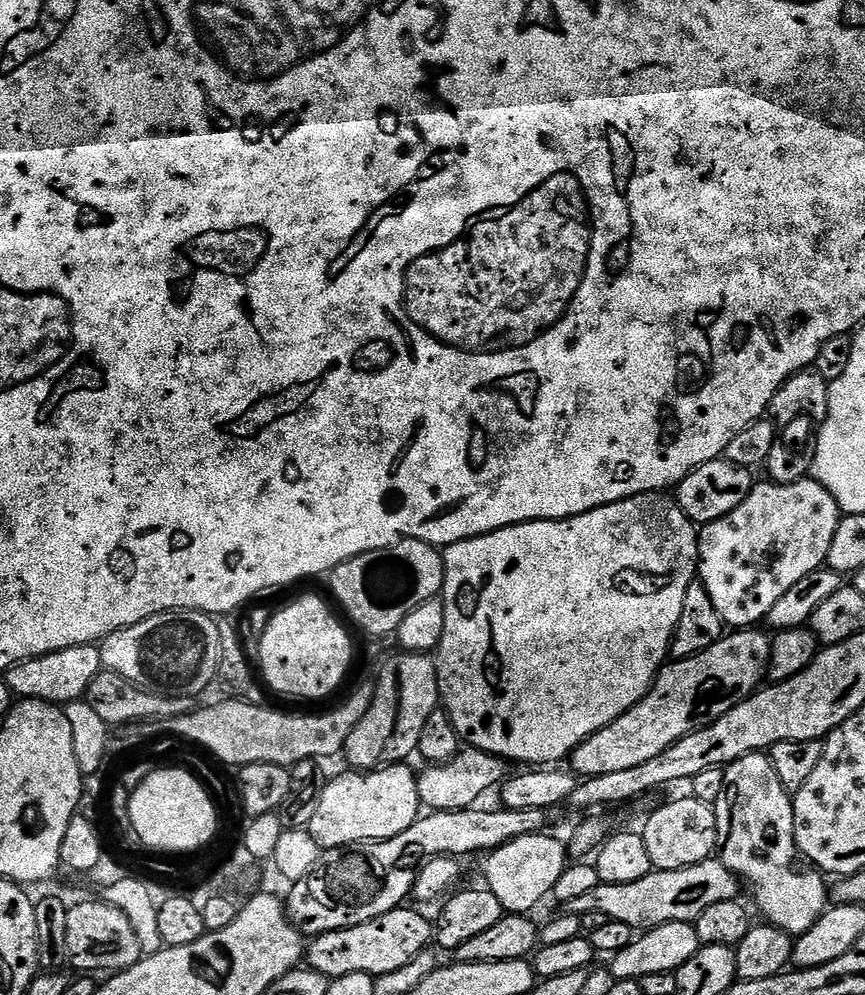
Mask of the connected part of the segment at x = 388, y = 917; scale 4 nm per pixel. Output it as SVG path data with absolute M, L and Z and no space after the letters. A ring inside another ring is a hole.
M401 906L365 924L315 937L306 948L307 967L329 978L359 972L377 977L399 970L406 962L414 962L418 954L429 951L434 940L434 924L429 917L427 920L422 913L408 907Z

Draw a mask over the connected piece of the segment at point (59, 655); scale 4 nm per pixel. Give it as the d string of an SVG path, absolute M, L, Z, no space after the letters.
M94 644L70 646L50 654L30 658L16 664L3 673L3 683L8 685L9 693L20 700L41 700L47 704L65 706L75 700L83 700L88 695L90 682L102 671L100 649Z

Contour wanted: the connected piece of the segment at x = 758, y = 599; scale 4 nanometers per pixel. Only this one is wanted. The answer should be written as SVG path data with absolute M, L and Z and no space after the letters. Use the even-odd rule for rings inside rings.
M805 478L793 484L757 483L752 492L738 506L722 518L703 525L698 532L699 583L706 586L714 610L732 630L748 630L759 622L767 621L774 602L793 586L798 586L806 574L825 567L830 554L830 542L834 542L834 530L838 530L842 519L836 499L817 481Z

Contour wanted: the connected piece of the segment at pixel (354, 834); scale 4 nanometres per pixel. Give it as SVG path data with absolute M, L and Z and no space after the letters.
M407 763L391 764L388 768L377 768L375 772L359 770L345 771L345 776L337 780L329 779L318 804L318 810L307 826L307 831L318 842L322 850L343 848L345 844L363 844L366 840L385 840L402 834L402 830L410 830L414 822L422 815L422 805L418 794L418 776L408 769Z

